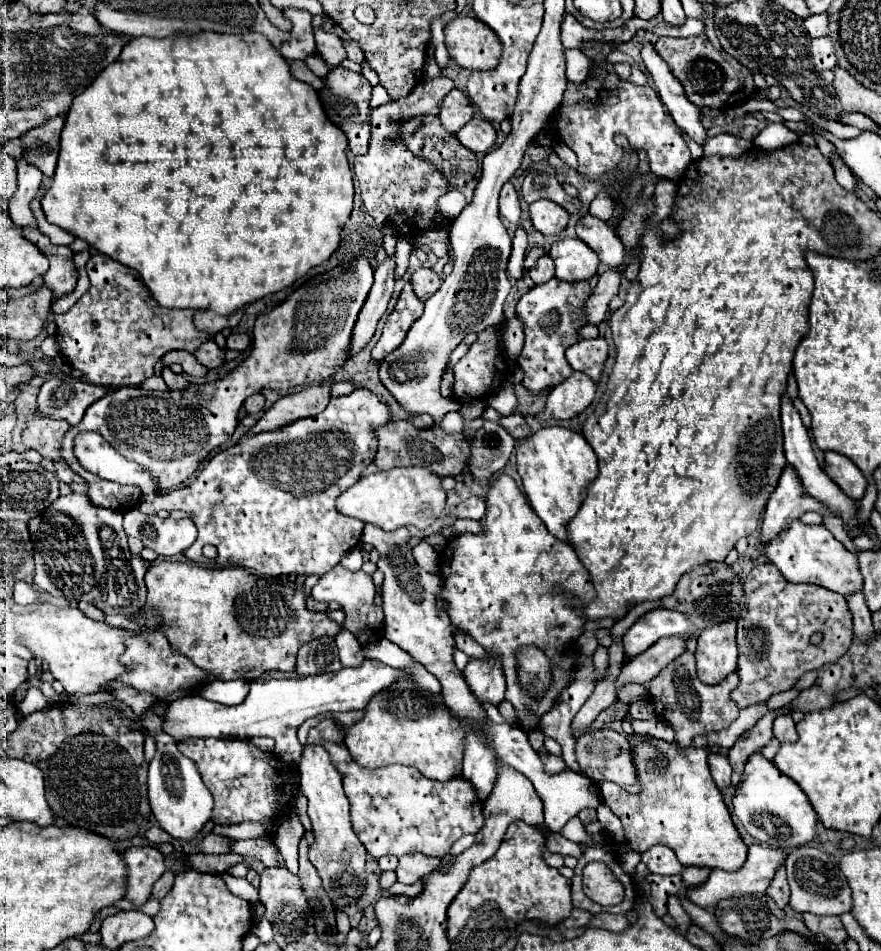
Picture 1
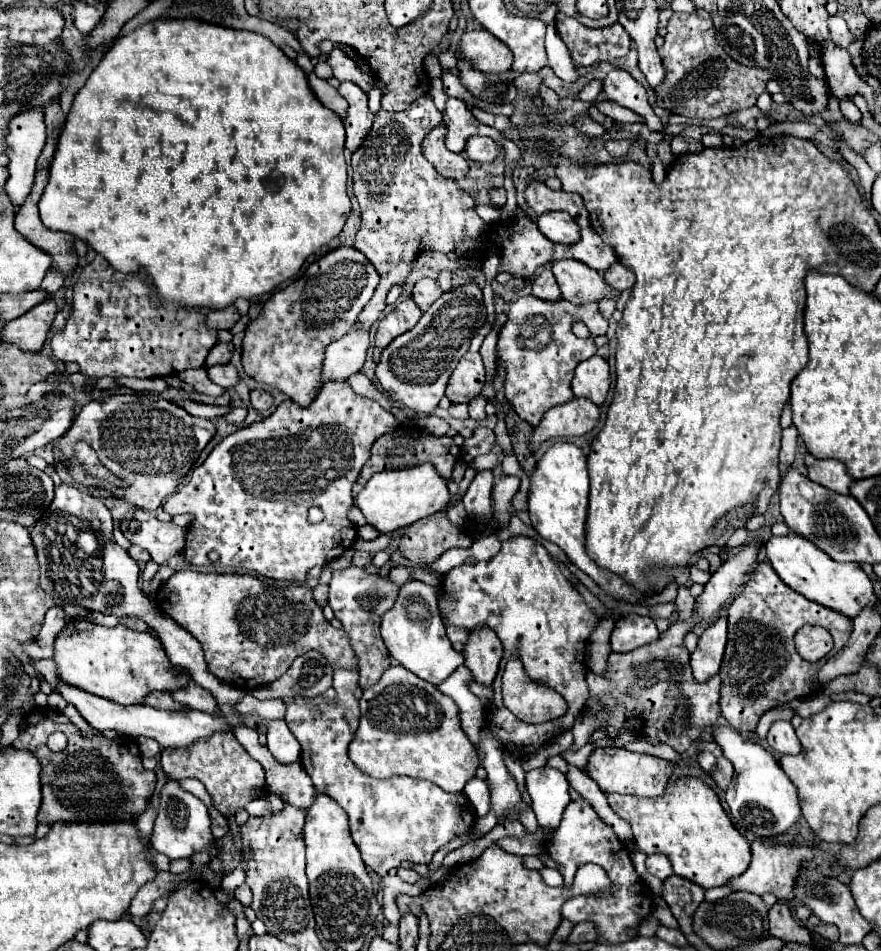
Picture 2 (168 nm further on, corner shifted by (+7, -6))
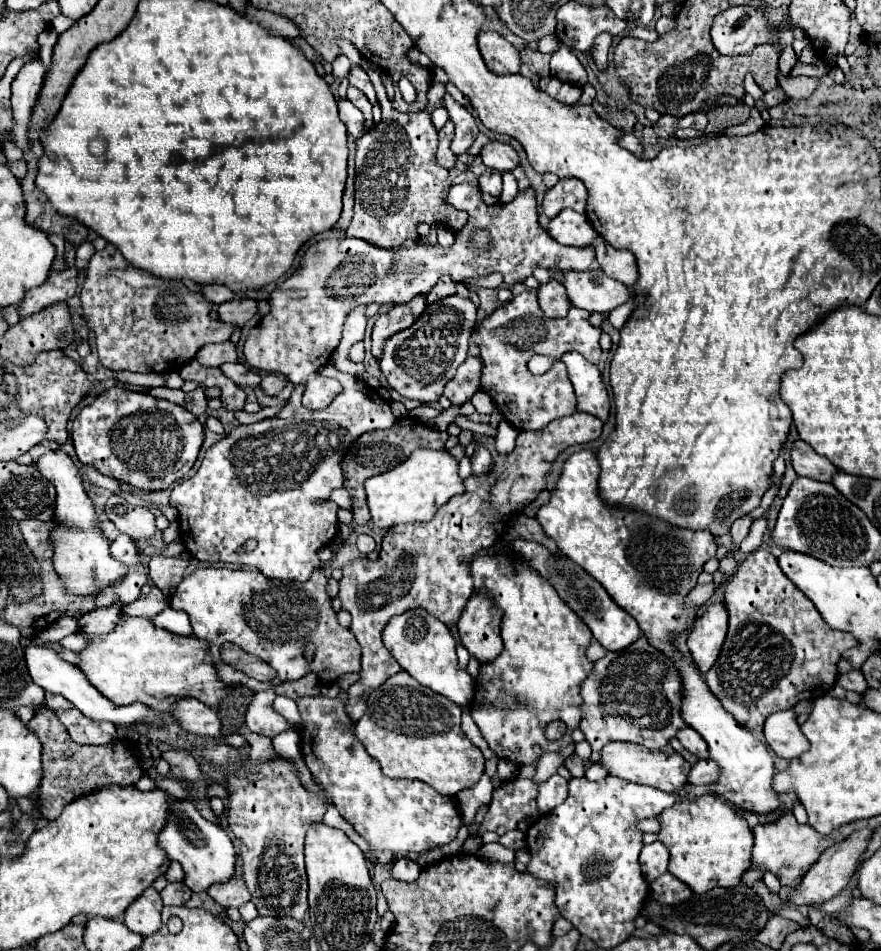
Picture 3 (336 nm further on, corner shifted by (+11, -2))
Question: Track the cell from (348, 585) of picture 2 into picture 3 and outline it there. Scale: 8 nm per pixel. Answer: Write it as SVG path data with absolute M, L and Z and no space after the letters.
M574 412L572 416L556 418L538 432L520 432L516 448L510 454L500 454L488 474L470 476L464 480L466 494L454 496L446 506L438 510L430 522L396 524L384 536L384 554L372 562L366 556L348 562L340 580L342 608L352 614L352 626L356 640L362 646L362 680L348 688L346 712L356 722L366 712L364 692L378 688L390 676L400 672L400 664L382 644L382 630L392 616L406 610L422 608L454 628L470 594L474 582L470 580L470 564L474 554L490 548L500 536L508 520L534 502L546 488L546 474L550 464L562 450L574 444L586 444L598 440L602 434L602 422L596 416Z

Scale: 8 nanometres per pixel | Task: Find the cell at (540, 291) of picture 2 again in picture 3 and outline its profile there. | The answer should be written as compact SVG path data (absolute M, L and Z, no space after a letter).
M556 280L538 288L538 302L548 318L564 318L572 306L570 298L566 298L566 288Z

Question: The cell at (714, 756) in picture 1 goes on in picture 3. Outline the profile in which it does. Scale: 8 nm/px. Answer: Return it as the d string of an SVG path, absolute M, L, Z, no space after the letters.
M684 728L684 730L678 730L678 734L676 734L676 738L682 742L682 746L688 750L688 752L692 752L694 756L698 756L698 758L708 758L708 746L706 746L706 742L704 742L704 738L696 732L696 730L692 730L692 728Z

